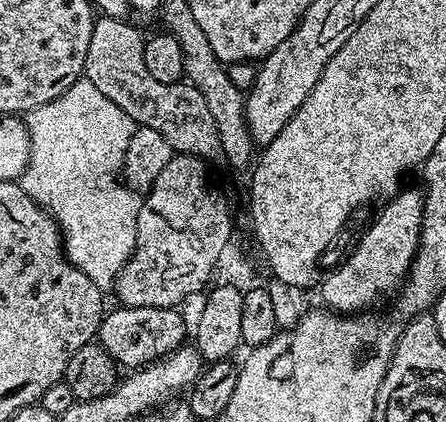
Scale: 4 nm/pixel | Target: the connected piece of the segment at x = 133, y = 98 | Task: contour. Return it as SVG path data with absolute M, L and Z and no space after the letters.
M105 16L96 19L86 52L86 81L112 100L138 127L160 132L174 153L197 156L206 162L218 161L222 157L220 134L204 96L188 82L162 84L154 79L146 68L145 36L129 23L126 19Z

